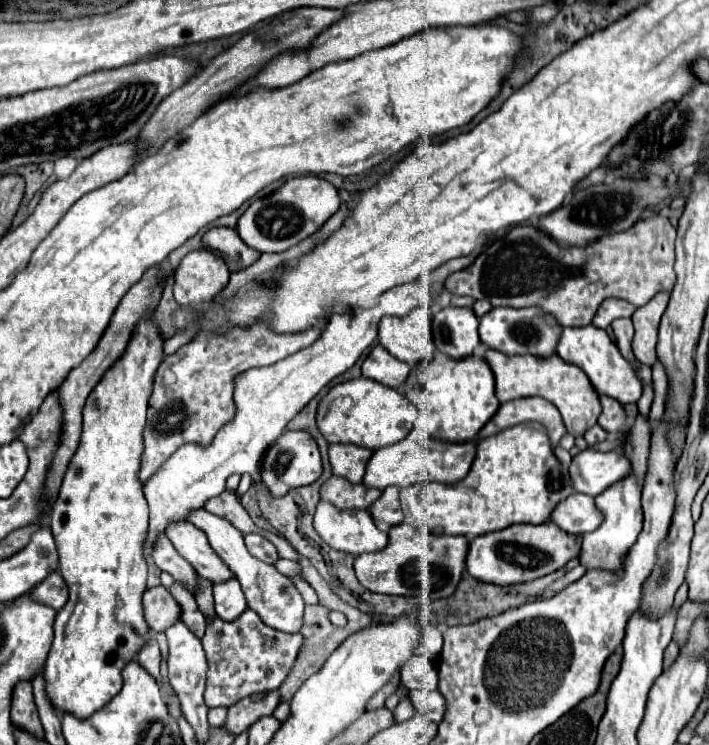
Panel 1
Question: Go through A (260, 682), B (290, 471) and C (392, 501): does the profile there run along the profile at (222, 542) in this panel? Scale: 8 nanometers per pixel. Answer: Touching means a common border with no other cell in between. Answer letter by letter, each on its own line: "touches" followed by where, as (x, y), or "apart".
A: touches (270, 625)
B: apart
C: apart

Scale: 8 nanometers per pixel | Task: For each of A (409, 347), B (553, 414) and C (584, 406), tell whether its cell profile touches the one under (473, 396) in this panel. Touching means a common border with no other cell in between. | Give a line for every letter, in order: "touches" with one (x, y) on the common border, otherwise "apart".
A: touches (424, 360)
B: touches (488, 420)
C: touches (493, 379)

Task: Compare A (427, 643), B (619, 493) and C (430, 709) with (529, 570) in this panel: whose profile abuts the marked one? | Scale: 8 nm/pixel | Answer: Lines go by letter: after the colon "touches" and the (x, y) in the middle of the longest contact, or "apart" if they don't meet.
A: apart
B: touches (580, 546)
C: apart

